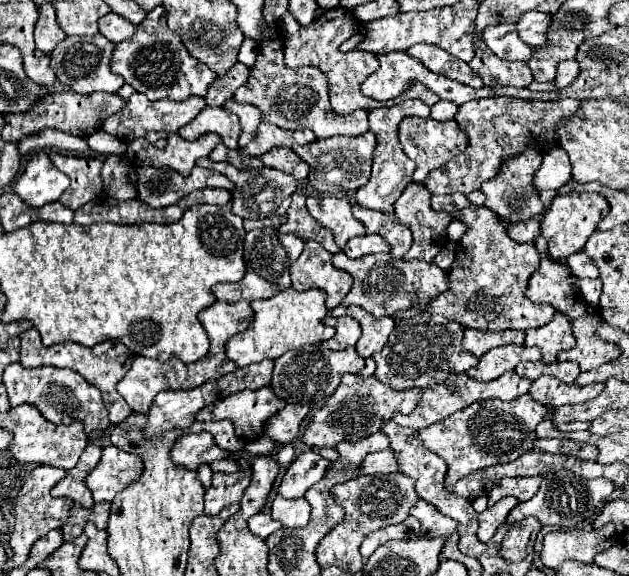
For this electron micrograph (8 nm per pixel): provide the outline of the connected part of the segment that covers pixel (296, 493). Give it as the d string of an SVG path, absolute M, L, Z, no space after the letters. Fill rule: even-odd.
M315 451L301 453L287 469L287 473L279 485L279 495L287 497L287 499L303 497L305 491L325 475L327 465L329 465L329 461L323 459Z

